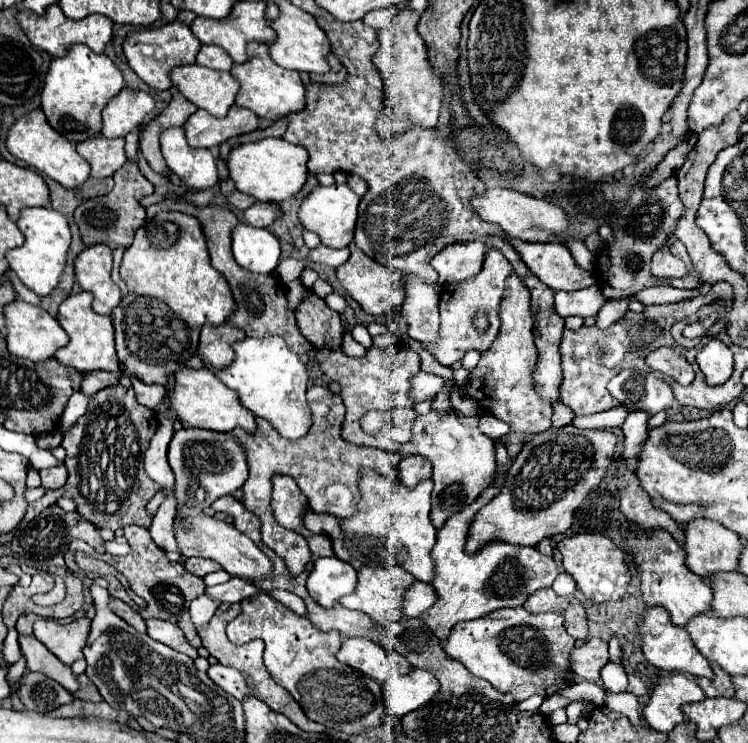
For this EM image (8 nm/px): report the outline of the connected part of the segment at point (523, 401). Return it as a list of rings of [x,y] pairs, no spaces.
[[[511,274],[505,280],[505,294],[501,300],[501,330],[495,342],[487,352],[481,354],[479,364],[471,370],[471,382],[465,392],[475,398],[485,410],[489,410],[495,418],[513,426],[513,432],[503,436],[509,456],[517,456],[523,448],[523,436],[531,432],[545,432],[551,428],[551,404],[543,400],[535,390],[533,368],[537,364],[539,352],[533,342],[533,312],[531,312],[531,296],[529,288],[519,280],[519,276]]]

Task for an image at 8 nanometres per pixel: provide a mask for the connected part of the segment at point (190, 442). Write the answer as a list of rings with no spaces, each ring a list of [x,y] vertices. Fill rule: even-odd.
[[[181,428],[173,434],[173,440],[169,444],[169,464],[175,474],[177,516],[183,520],[203,514],[203,510],[211,506],[217,498],[235,492],[247,480],[245,452],[233,440],[231,432],[227,434],[201,428]],[[211,464],[217,464],[217,468],[213,468]]]

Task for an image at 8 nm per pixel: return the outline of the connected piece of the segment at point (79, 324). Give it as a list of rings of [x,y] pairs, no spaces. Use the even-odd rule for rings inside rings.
[[[79,292],[79,294],[71,294],[61,306],[59,306],[59,314],[57,320],[61,324],[61,328],[69,334],[71,342],[63,348],[59,348],[55,352],[55,358],[65,364],[71,366],[79,372],[93,372],[93,370],[119,370],[119,360],[115,356],[115,328],[113,328],[113,318],[111,316],[101,316],[97,312],[93,312],[91,308],[93,304],[93,296],[91,292]]]

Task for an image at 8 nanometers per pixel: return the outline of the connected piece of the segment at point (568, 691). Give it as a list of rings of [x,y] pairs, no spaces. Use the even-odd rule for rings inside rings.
[[[577,682],[573,686],[563,688],[559,694],[567,696],[569,700],[591,700],[595,706],[605,704],[605,690],[601,686],[597,686],[595,682]]]

